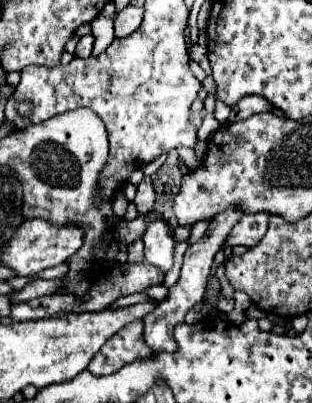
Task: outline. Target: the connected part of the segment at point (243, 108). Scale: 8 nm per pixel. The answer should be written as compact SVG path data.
M243 97L243 101L237 103L237 107L233 107L231 115L229 115L229 121L243 121L243 119L249 119L251 115L255 113L265 113L265 111L271 111L273 107L263 99L263 97Z

